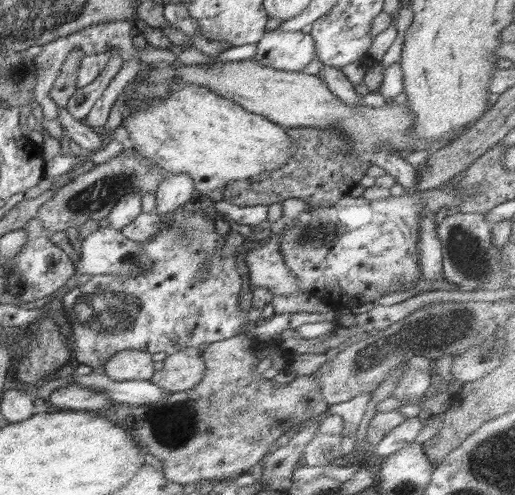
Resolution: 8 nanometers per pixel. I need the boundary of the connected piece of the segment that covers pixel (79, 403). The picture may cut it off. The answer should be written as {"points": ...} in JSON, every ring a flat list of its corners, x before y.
{"points":[[72,383,65,388,58,388,50,394,48,404,53,404,63,408,63,410,96,410,108,407,114,403,104,394,83,388,78,384]]}

